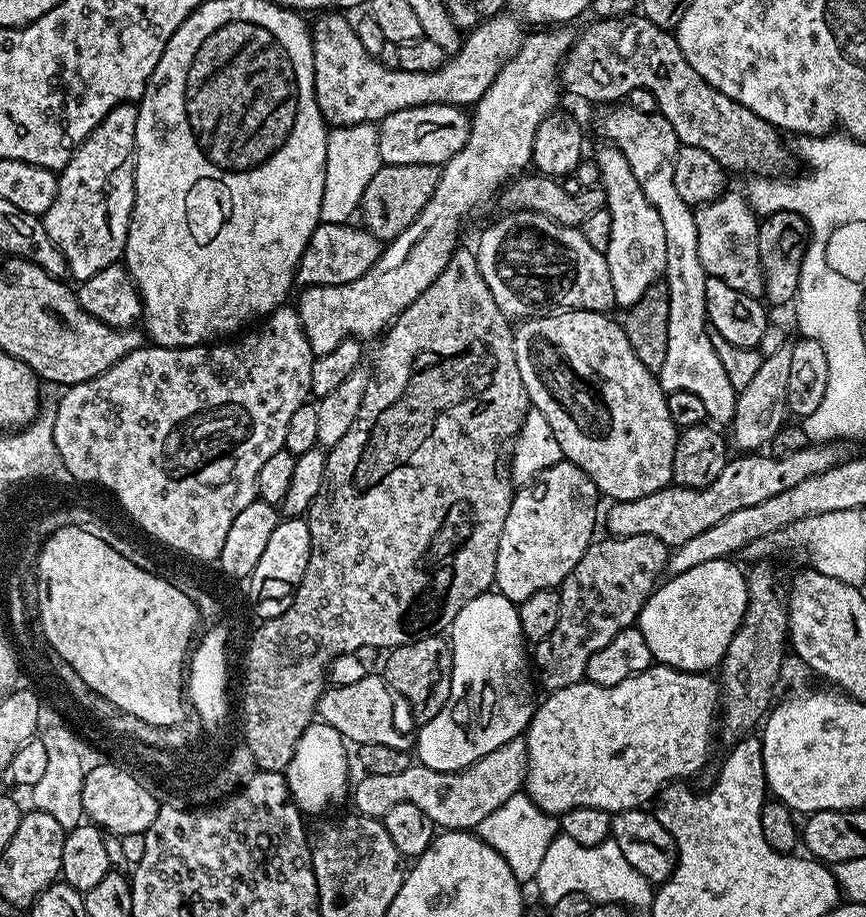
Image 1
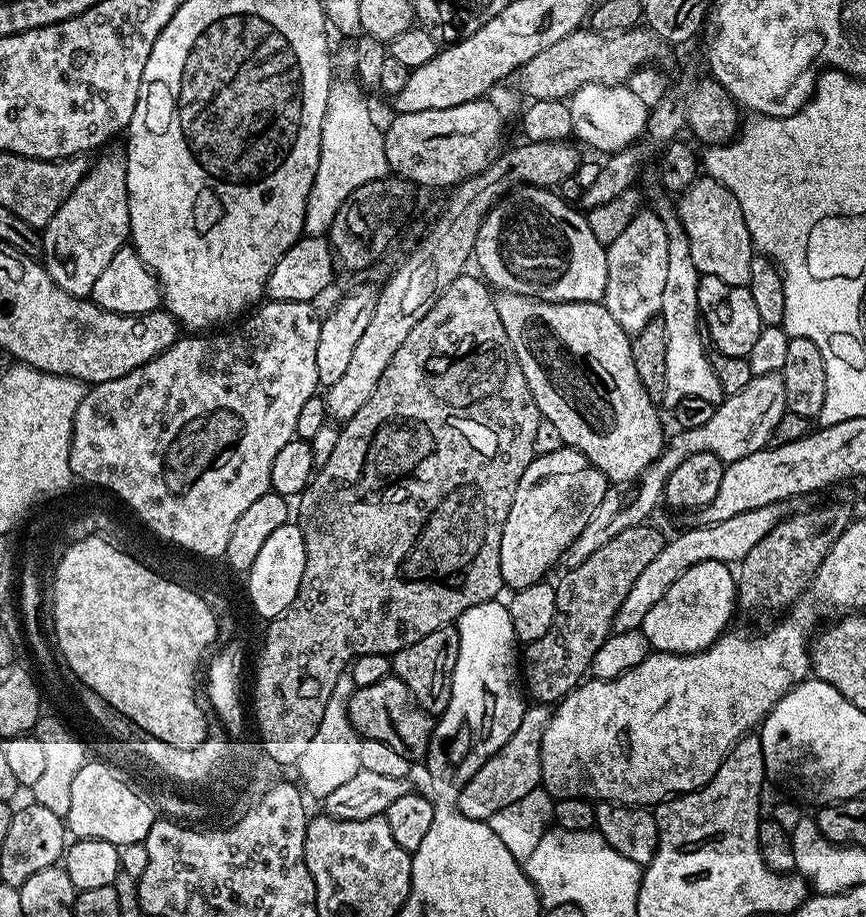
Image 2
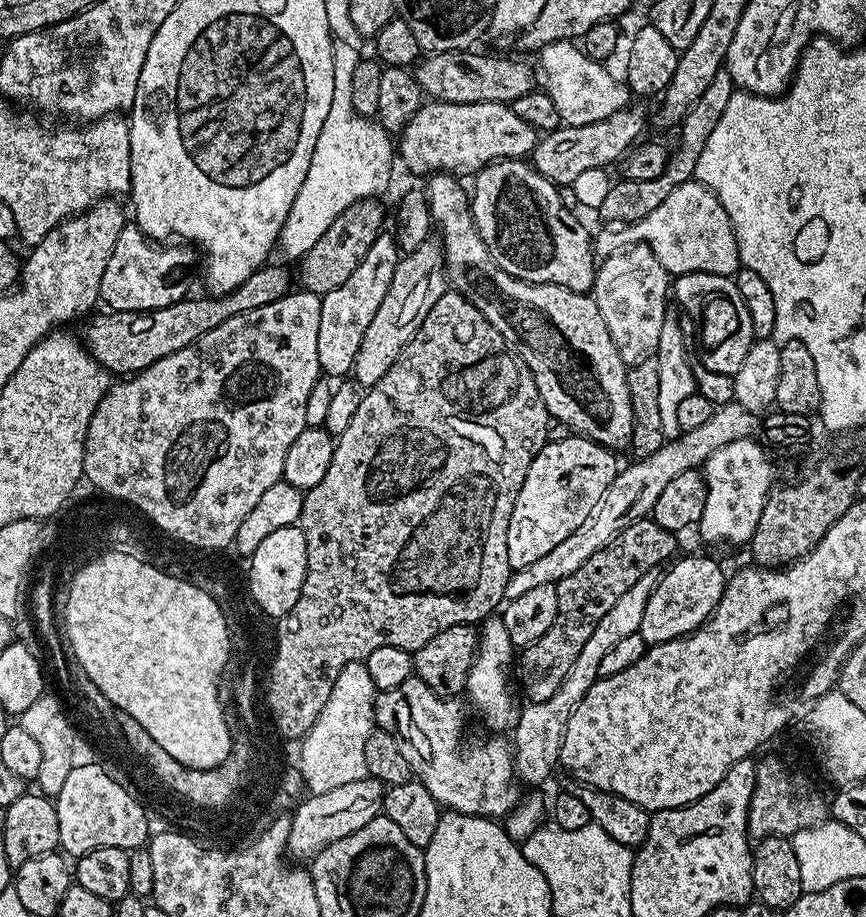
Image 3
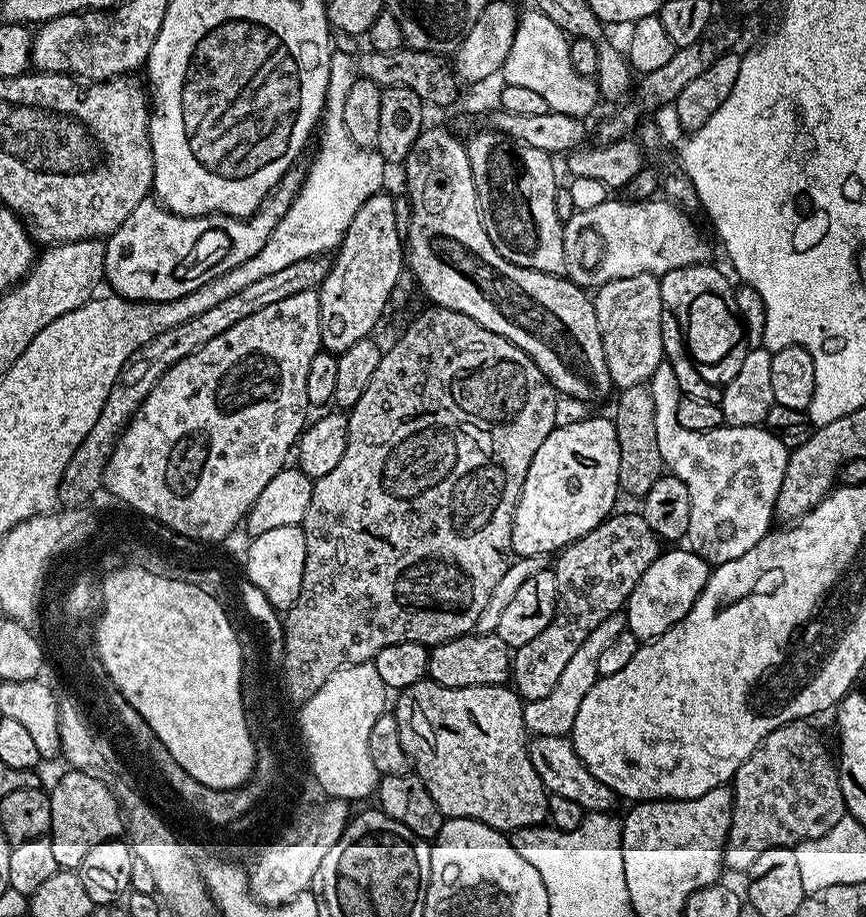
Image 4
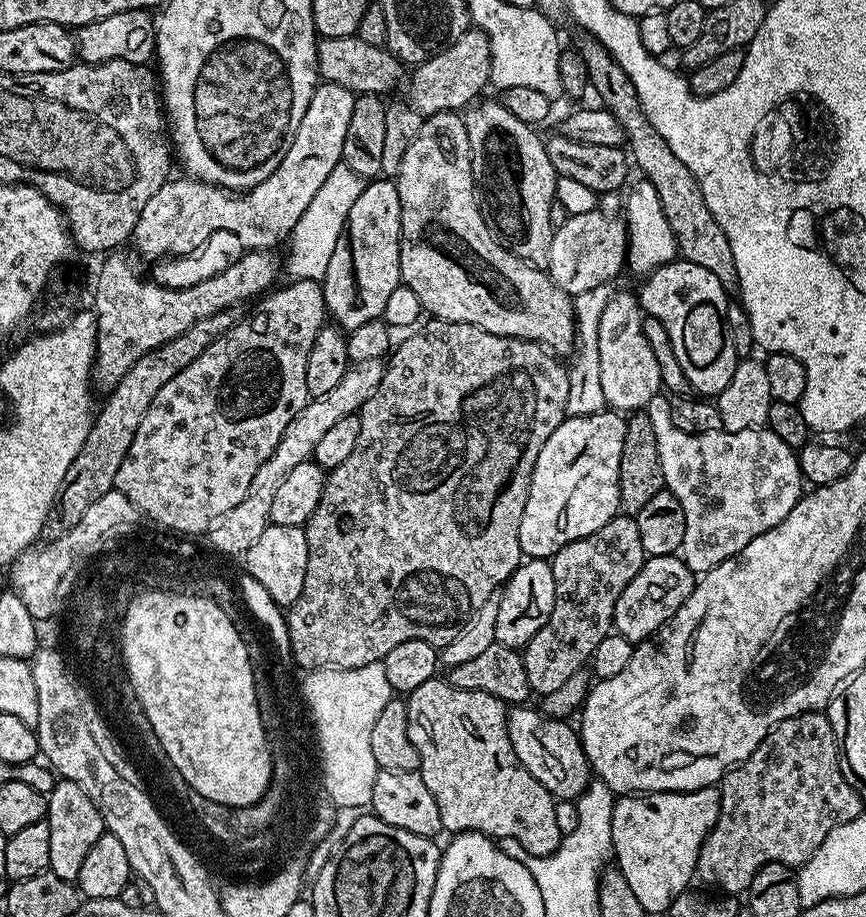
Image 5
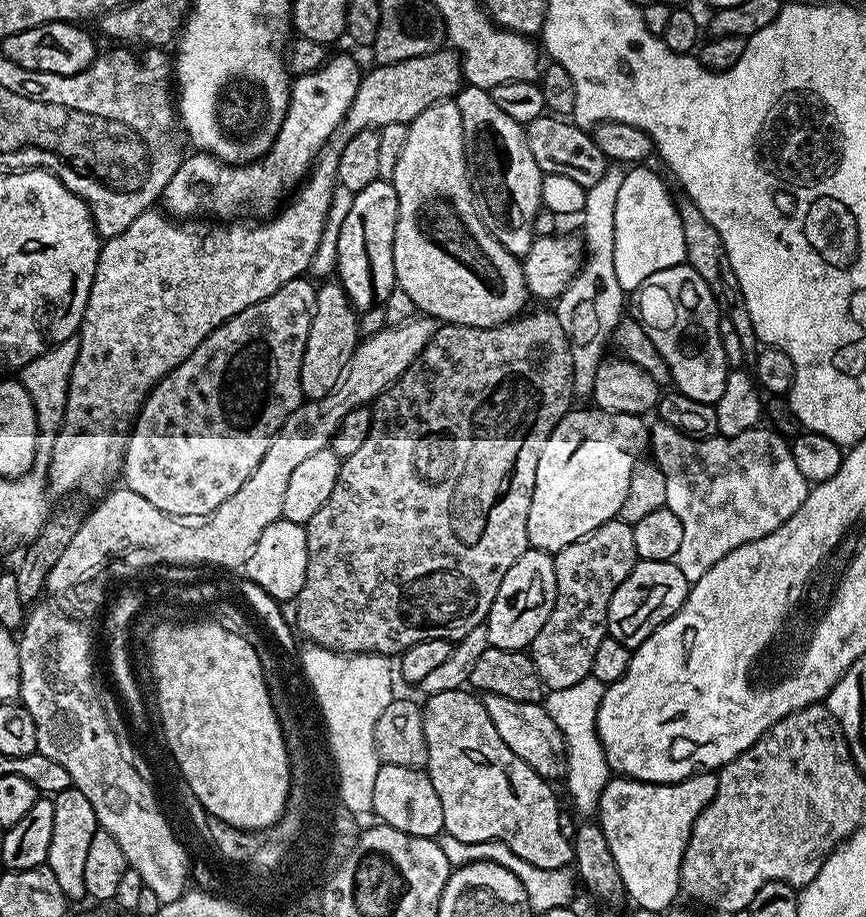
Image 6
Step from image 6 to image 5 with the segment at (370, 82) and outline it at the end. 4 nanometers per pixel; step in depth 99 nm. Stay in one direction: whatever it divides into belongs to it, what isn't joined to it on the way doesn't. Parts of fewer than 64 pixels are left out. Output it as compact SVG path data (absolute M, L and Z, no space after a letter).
M475 26L469 27L468 31L462 34L462 38L458 38L458 42L446 46L446 50L434 54L429 60L423 60L411 69L406 80L407 103L423 112L425 117L436 112L467 109L479 97L476 95L484 87L489 87L489 72L490 46L486 34Z

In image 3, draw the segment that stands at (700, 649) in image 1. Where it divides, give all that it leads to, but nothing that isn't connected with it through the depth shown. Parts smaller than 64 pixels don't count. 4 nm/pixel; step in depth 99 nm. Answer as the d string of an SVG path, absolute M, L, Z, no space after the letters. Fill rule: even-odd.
M684 556L673 559L663 569L656 588L646 602L646 614L642 614L639 634L645 645L661 644L677 640L700 628L712 615L724 593L726 572L716 560L708 556ZM681 559L681 560L680 560Z

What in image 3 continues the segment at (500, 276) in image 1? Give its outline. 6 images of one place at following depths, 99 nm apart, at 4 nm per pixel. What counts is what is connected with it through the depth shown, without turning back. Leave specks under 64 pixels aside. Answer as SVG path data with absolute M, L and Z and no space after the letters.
M524 158L495 160L477 172L474 181L476 189L470 192L472 220L482 242L488 247L488 254L498 266L502 266L502 270L506 270L506 274L531 284L553 284L566 290L591 293L598 267L594 240L590 232L588 236L587 230L580 225L577 213L562 206L556 185Z

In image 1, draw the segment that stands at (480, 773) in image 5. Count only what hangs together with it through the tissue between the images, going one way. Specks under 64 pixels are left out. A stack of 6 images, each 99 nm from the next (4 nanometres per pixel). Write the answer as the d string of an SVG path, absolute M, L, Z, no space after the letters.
M369 674L350 686L325 687L324 693L316 701L316 716L323 723L334 726L334 730L338 730L338 734L353 745L373 744L404 748L404 736L396 725L395 703L397 704L394 693L384 681L383 675Z

